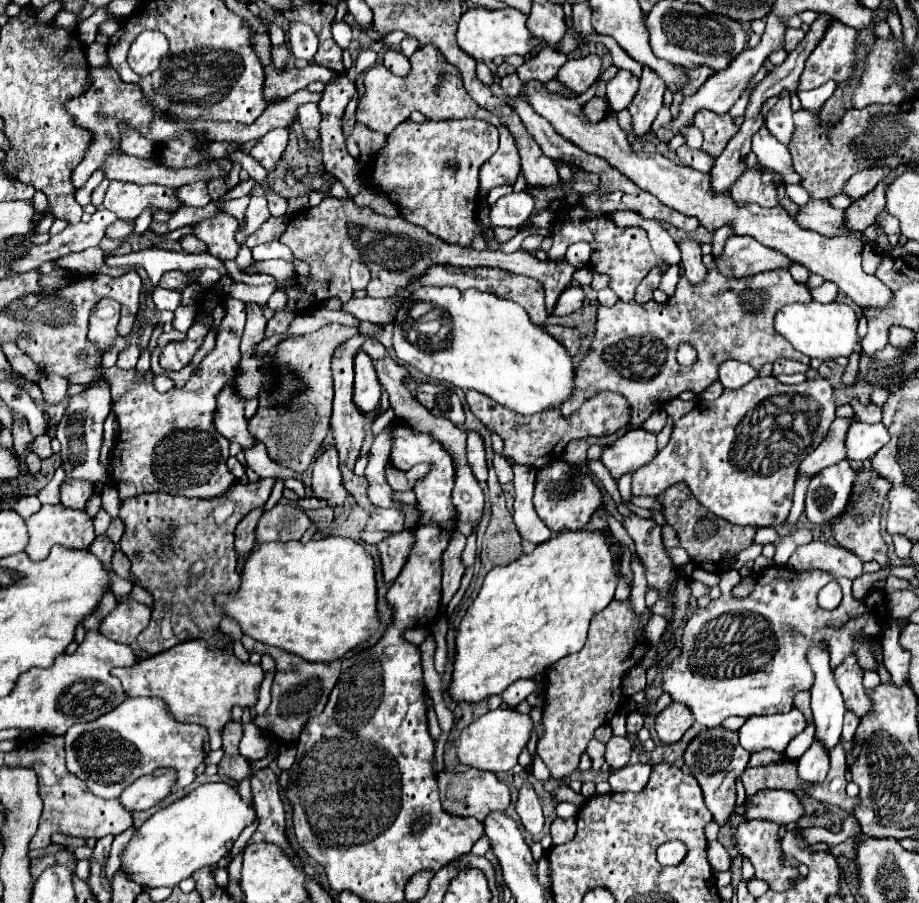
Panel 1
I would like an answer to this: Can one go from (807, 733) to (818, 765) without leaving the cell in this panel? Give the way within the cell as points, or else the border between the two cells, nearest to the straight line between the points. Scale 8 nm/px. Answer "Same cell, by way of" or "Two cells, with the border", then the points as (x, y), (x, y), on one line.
Two cells, with the border (797, 761), (804, 755), (804, 752), (806, 752), (806, 750), (808, 750), (808, 748), (812, 745), (812, 742), (816, 740)

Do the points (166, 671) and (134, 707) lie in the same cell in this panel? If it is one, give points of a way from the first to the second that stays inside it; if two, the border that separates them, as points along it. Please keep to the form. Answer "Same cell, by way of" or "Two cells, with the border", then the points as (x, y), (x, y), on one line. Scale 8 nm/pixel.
Two cells, with the border (127, 698), (152, 697), (163, 700), (168, 712), (178, 722), (196, 723), (205, 726), (205, 729), (208, 729), (209, 732), (209, 743)

